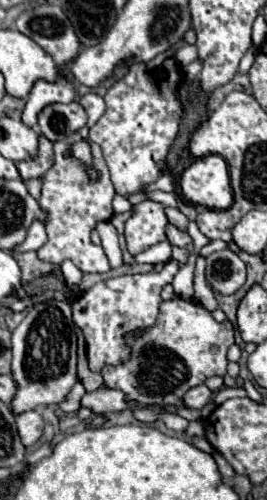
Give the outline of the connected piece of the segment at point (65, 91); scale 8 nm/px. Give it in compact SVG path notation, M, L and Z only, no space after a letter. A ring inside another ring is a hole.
M66 71L66 83L56 81L56 83L46 83L46 81L38 81L30 95L28 95L28 101L26 101L26 107L22 111L22 121L28 125L28 127L36 127L38 123L38 113L52 105L52 103L70 103L78 97L78 91L76 91L76 85L72 81L72 75L70 71Z

